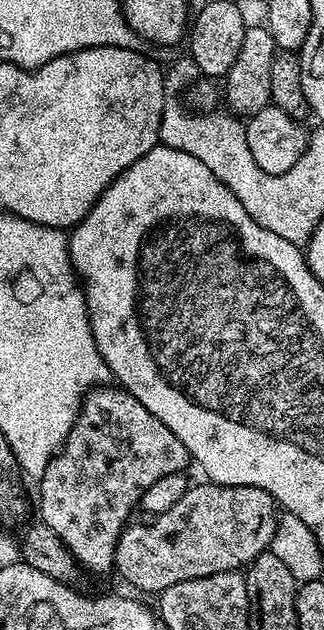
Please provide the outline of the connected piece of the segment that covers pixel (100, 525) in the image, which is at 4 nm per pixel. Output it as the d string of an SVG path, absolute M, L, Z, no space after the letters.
M97 386L85 395L66 442L46 466L38 482L39 519L50 526L50 530L54 530L58 538L62 538L81 569L111 573L114 568L114 550L118 537L129 523L128 515L137 511L150 486L154 486L166 475L187 473L188 464L190 468L186 446L182 446L182 442L178 442L178 438L170 434L170 426L158 422L158 418L154 418L154 414L150 414L150 410L146 410L146 406L138 402L138 398L119 386Z

